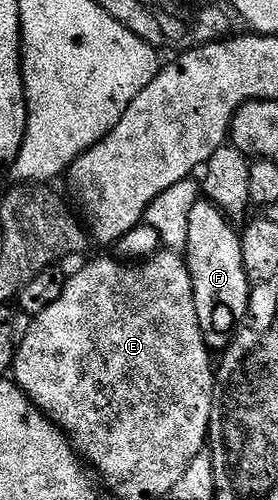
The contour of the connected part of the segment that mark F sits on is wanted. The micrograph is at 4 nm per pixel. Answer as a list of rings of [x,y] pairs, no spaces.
[[[200,198],[190,212],[188,249],[186,251],[188,272],[192,276],[194,306],[198,310],[198,326],[202,330],[204,345],[216,354],[223,353],[232,345],[236,329],[244,323],[244,318],[248,315],[250,295],[250,285],[242,266],[241,233],[232,229],[232,224],[228,219],[229,217],[210,200]]]

